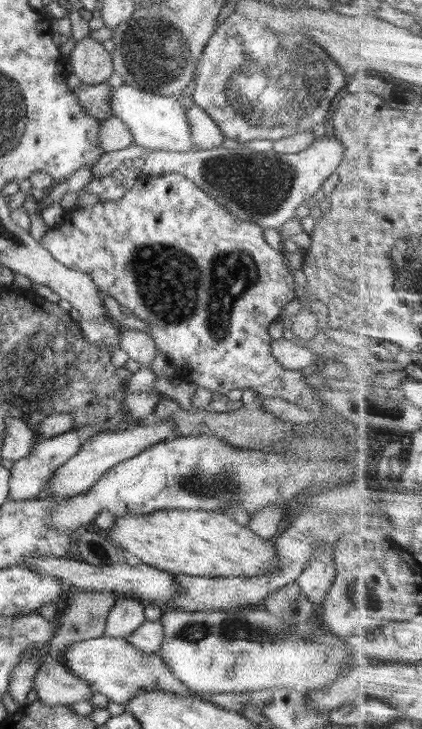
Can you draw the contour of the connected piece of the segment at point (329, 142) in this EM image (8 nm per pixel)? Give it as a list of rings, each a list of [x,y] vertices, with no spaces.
[[[329,134],[323,138],[315,138],[308,148],[305,148],[304,150],[301,150],[300,152],[294,154],[280,154],[273,149],[265,152],[257,152],[254,149],[247,148],[242,145],[237,146],[235,149],[218,147],[210,150],[199,150],[192,152],[168,152],[165,150],[151,150],[150,154],[145,160],[145,164],[142,167],[141,172],[142,175],[150,176],[158,176],[166,173],[178,173],[184,175],[186,178],[188,178],[188,180],[195,182],[198,185],[198,188],[201,188],[204,192],[206,192],[206,194],[208,194],[208,196],[211,196],[214,200],[217,200],[218,204],[221,204],[224,208],[226,208],[226,210],[228,210],[228,212],[230,212],[231,215],[234,215],[238,220],[245,220],[256,223],[263,229],[279,229],[285,222],[288,222],[288,220],[296,218],[296,208],[298,208],[302,204],[304,205],[312,203],[312,196],[314,195],[314,193],[325,193],[328,186],[326,186],[326,184],[322,184],[322,182],[324,182],[324,180],[328,180],[328,176],[330,176],[330,174],[332,174],[332,172],[334,172],[334,170],[338,168],[338,165],[340,164],[340,162],[342,162],[343,154],[344,145],[338,140],[336,136],[334,136],[334,134],[332,134],[332,136],[330,136]]]

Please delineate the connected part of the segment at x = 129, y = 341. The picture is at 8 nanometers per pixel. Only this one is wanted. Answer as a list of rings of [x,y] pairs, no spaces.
[[[119,328],[119,345],[129,358],[140,364],[140,368],[151,369],[151,363],[157,356],[155,340],[142,331]]]

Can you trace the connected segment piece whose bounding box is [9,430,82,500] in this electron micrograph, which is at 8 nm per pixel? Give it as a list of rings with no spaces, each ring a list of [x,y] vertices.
[[[68,430],[57,436],[40,440],[37,442],[24,458],[17,460],[9,470],[9,498],[14,500],[32,499],[39,492],[47,488],[47,482],[53,472],[61,464],[74,456],[81,445],[81,440],[74,430]]]

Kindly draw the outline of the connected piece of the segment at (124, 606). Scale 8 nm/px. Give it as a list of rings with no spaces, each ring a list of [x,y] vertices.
[[[117,596],[107,616],[105,635],[119,639],[131,635],[145,621],[145,614],[138,599]]]

